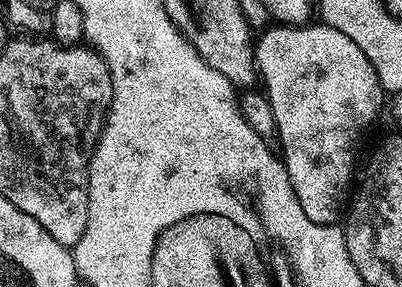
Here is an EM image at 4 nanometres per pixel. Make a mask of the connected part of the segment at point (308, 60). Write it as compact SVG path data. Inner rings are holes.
M323 22L280 24L272 27L276 28L266 29L261 34L260 41L255 41L254 55L256 57L256 70L262 84L264 80L262 91L270 102L270 110L274 110L274 122L278 122L278 134L280 135L278 152L284 161L284 169L288 172L290 186L294 186L294 194L298 194L298 202L302 202L302 210L305 214L312 221L319 224L336 224L345 215L346 201L350 196L348 183L352 180L352 151L356 148L356 139L375 122L376 115L380 112L380 107L383 104L385 107L386 93L380 84L380 79L370 62L370 58L366 58L366 54L362 54L362 50L358 50L358 46L354 42L350 42L350 38L346 38L346 34L342 34L342 30L334 30L329 24Z

